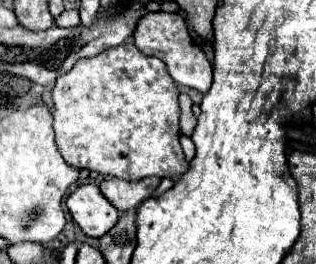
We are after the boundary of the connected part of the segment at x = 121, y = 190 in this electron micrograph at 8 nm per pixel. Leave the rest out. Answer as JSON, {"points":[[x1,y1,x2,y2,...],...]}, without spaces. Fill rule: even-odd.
{"points":[[106,177,100,183,100,191,118,211,126,211,130,207,138,207,144,199,152,197,158,183,158,177,146,177,142,181,122,181,118,177]]}

